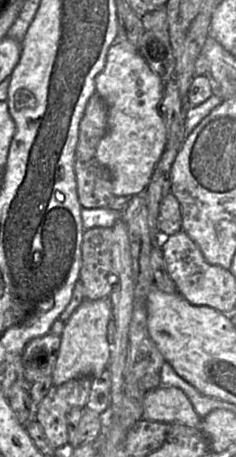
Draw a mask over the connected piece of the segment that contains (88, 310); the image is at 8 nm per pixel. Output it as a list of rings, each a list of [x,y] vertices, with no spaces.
[[[108,298],[86,300],[76,308],[66,321],[61,333],[61,343],[56,364],[50,374],[53,386],[62,385],[82,376],[98,377],[107,368],[110,358],[110,343],[107,326],[112,319]]]

